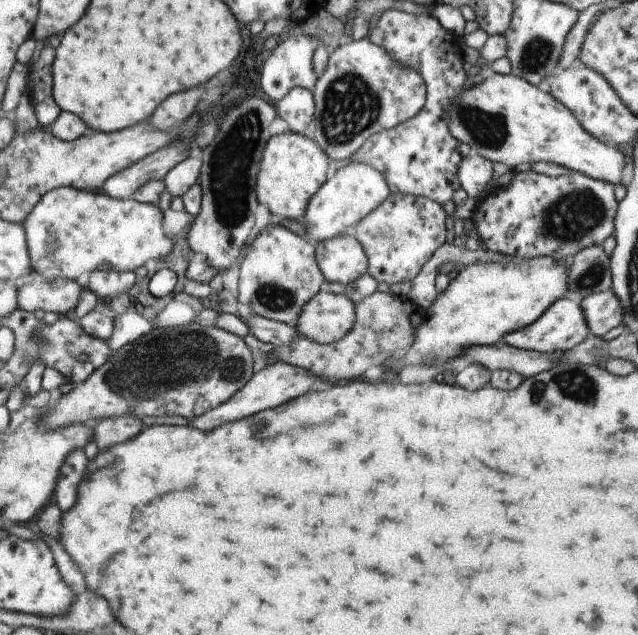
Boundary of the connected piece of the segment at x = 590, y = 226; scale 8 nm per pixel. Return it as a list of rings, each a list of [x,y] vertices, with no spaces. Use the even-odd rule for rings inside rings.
[[[534,171],[513,172],[513,176],[505,187],[495,188],[488,192],[482,201],[476,201],[473,213],[471,214],[471,222],[476,230],[476,238],[480,240],[480,246],[484,250],[492,250],[492,254],[506,254],[516,259],[525,259],[534,257],[554,257],[563,259],[571,259],[579,250],[583,248],[600,245],[606,236],[613,235],[613,220],[617,209],[616,198],[614,197],[613,186],[609,182],[599,181],[589,176],[583,175],[576,171],[570,171],[561,175],[551,177]]]

